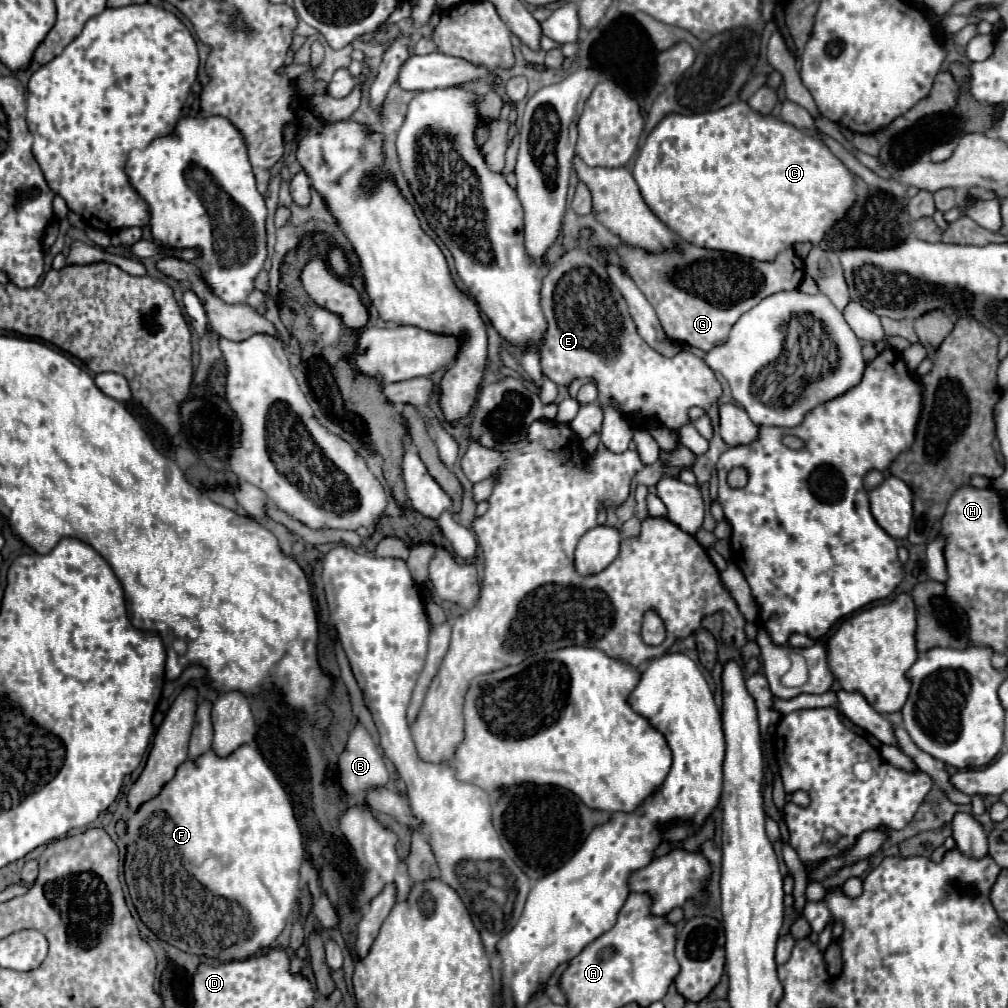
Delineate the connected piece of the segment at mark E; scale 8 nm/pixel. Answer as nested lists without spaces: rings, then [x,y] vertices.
[[[584,247],[570,249],[548,269],[542,285],[542,309],[548,321],[548,331],[540,349],[542,373],[556,385],[566,387],[582,377],[592,379],[598,389],[598,405],[614,407],[616,411],[624,413],[634,429],[646,429],[648,423],[658,421],[658,425],[670,431],[678,431],[680,427],[692,423],[688,417],[690,407],[700,405],[708,409],[722,393],[722,387],[716,381],[712,369],[700,357],[688,351],[680,351],[680,355],[674,359],[666,359],[646,345],[646,341],[636,333],[628,305],[622,293],[610,281],[606,267],[602,267],[598,259],[594,259],[594,255],[590,255],[590,251]]]

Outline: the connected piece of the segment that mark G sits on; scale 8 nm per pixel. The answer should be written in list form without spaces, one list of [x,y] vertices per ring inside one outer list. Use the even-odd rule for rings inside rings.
[[[686,241],[680,243],[678,251],[666,251],[662,255],[628,245],[618,247],[618,253],[632,281],[656,309],[666,335],[676,343],[686,343],[704,351],[726,343],[738,317],[764,297],[796,289],[804,279],[804,261],[794,249],[784,249],[774,261],[756,261],[734,253],[710,251]]]

